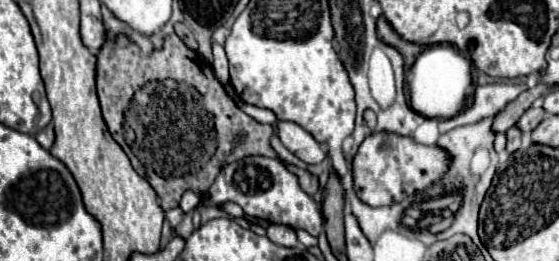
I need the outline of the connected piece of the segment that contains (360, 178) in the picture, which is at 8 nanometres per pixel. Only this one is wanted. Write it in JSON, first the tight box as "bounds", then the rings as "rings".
{"bounds":[353,133,449,207],"rings":[[[375,133],[363,141],[357,157],[353,159],[353,187],[361,201],[371,207],[381,207],[423,191],[435,183],[447,171],[447,167],[449,155],[439,147],[423,145],[411,137],[393,133]]]}

